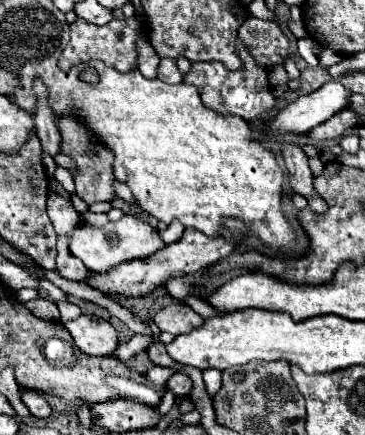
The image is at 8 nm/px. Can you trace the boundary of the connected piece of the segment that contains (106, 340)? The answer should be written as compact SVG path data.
M80 315L78 319L64 321L62 325L70 331L78 349L86 355L112 355L118 345L116 329L108 321L94 315Z

